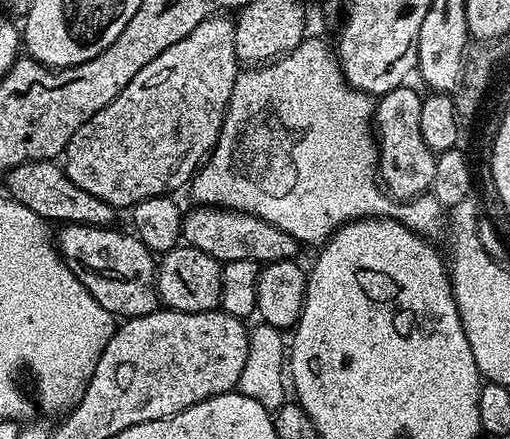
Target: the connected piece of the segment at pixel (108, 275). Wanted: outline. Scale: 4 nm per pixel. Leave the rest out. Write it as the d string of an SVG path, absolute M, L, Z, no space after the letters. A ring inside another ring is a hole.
M61 225L58 230L60 257L106 312L120 320L146 316L161 305L160 294L156 291L157 259L135 233L123 234L116 229Z

